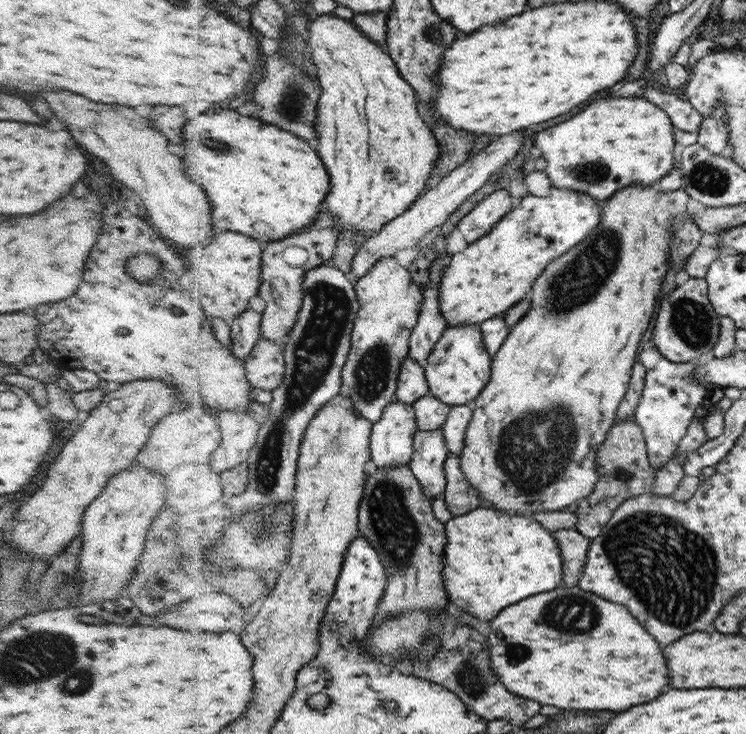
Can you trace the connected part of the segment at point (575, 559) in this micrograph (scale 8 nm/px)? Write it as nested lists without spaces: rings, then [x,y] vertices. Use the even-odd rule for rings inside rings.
[[[573,528],[553,531],[562,556],[563,579],[568,587],[576,587],[587,560],[590,540]]]

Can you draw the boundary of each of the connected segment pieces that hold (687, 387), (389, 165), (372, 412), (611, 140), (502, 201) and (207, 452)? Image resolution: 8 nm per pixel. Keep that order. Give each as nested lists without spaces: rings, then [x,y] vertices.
[[[659,348],[644,349],[640,353],[640,363],[647,371],[642,398],[635,410],[633,421],[642,428],[648,452],[648,460],[653,468],[661,469],[668,460],[674,458],[680,440],[686,435],[688,425],[694,418],[696,410],[714,388],[708,388],[694,381],[698,362],[676,363],[664,358]]]
[[[321,14],[316,20],[314,20],[311,26],[312,37],[310,39],[310,54],[314,64],[318,66],[318,77],[321,82],[323,94],[320,100],[320,108],[318,110],[318,136],[320,139],[320,145],[318,146],[319,153],[327,163],[328,170],[332,175],[332,192],[328,194],[326,202],[324,202],[324,210],[334,213],[336,219],[342,221],[341,228],[343,232],[347,230],[362,230],[367,234],[367,240],[372,238],[378,232],[382,231],[388,223],[396,220],[400,215],[408,212],[408,209],[412,208],[416,201],[423,196],[424,193],[431,186],[431,182],[435,181],[434,169],[440,161],[440,140],[434,134],[432,124],[428,124],[420,110],[418,110],[418,98],[416,98],[416,90],[410,82],[404,80],[402,72],[398,70],[395,58],[391,55],[388,46],[380,46],[378,42],[374,42],[368,34],[360,31],[352,20],[348,21],[346,18],[340,18],[338,14]]]
[[[390,257],[380,260],[372,270],[361,279],[355,281],[356,293],[362,309],[356,318],[356,328],[354,329],[354,344],[352,347],[351,357],[343,371],[344,382],[341,394],[354,400],[356,410],[377,423],[382,420],[384,413],[387,412],[388,406],[396,401],[399,392],[400,374],[403,372],[403,363],[411,353],[411,338],[419,325],[420,316],[423,314],[426,299],[422,290],[425,290],[420,284],[415,284],[409,268],[404,268],[398,258]]]
[[[644,96],[596,100],[574,118],[538,132],[534,142],[542,150],[542,156],[546,160],[544,172],[550,177],[553,187],[580,191],[602,202],[626,186],[652,186],[674,170],[674,146],[678,144],[674,142],[670,119],[667,111],[650,104]]]
[[[496,190],[488,194],[458,222],[457,228],[468,243],[487,236],[496,225],[511,212],[512,196],[507,190]]]
[[[188,408],[182,412],[168,414],[166,420],[162,418],[152,428],[150,440],[146,446],[142,447],[142,452],[136,455],[135,463],[150,472],[154,470],[154,472],[166,476],[178,466],[190,464],[194,460],[208,462],[210,456],[220,448],[222,441],[222,426],[220,426],[220,422],[214,420],[214,416],[208,412],[208,408]]]

